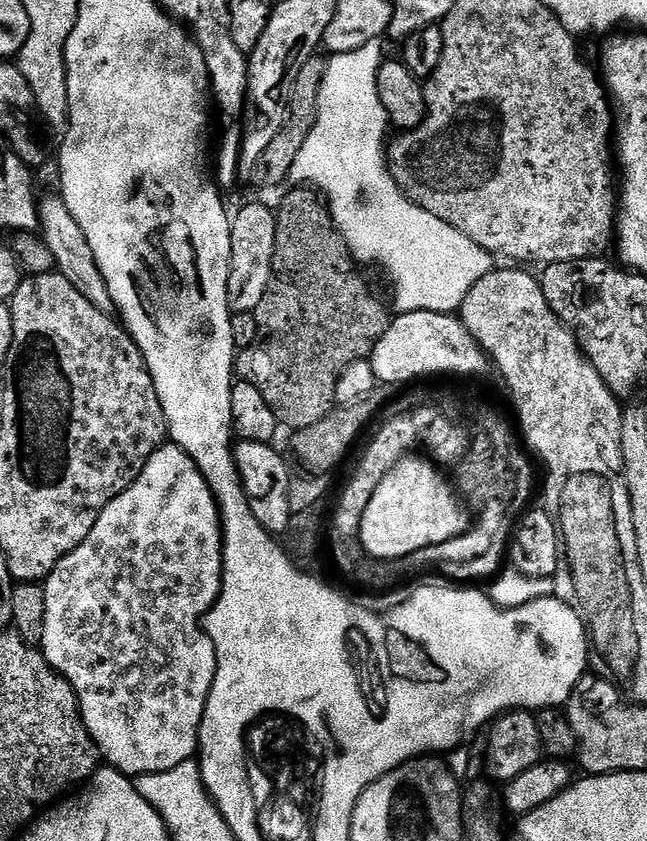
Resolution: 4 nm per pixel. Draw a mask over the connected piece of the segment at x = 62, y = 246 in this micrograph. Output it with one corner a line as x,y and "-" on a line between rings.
55,195
48,196
45,200
43,197
39,201
40,226
38,229
39,235
44,235
44,244
48,247
53,262
56,263
53,264
55,271
59,272
62,278
66,278
66,282
70,282
70,286
74,286
74,290
78,290
82,298
94,302
98,310
111,313
112,299
110,290
106,290
109,277
104,273
105,269
101,264
94,262
94,250
90,250
90,242
86,242
86,234
82,234
82,226
78,226
74,214
70,214
63,195

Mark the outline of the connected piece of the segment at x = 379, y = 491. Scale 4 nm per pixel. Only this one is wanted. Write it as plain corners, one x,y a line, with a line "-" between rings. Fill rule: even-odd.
419,455
405,456
393,469
382,478
381,485
374,491
370,504
366,506
362,516
358,533
358,544
371,559
379,562
382,560
401,560
404,556
414,554
426,546
445,544
461,536
470,528
468,516
464,513
462,505
456,501
453,485
448,485
448,480
443,471
431,459
419,460

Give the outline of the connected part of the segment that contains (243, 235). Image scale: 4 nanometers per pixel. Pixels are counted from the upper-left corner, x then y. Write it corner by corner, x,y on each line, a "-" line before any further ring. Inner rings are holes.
248,204
234,212
231,222
228,306
233,313
255,313
274,283
272,263
276,245
276,212
264,204

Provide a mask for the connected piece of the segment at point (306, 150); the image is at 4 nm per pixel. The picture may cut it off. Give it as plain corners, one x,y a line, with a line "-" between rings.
380,40
374,42
366,42
366,46
358,46
358,50
350,50
349,52
337,52
327,61
328,69
322,78
322,86
318,94
318,106
316,107
316,121
310,130
310,138
306,138
306,146
302,146
302,151
298,154
297,160
294,161
292,167
291,183
296,186
311,186
313,189
322,193
323,199
328,205
328,211
332,214
332,220
336,224
337,230
342,234
342,238
346,242
349,252
352,254
353,260
357,265
377,264
378,267
384,268
384,272
388,275
388,280
392,283
392,300
396,303
395,311
402,312
446,312
455,313
462,306
462,302
466,298
466,294
470,294
470,290
474,290
474,286
482,278
486,278
486,274
493,271
494,260
485,248
478,246
470,238
466,238
466,234
462,234
462,230
454,230
454,226
450,226
450,222
442,222
442,218
434,218
434,214
430,214
426,210
422,210
422,206
418,206
414,202
410,202
410,198
406,198
406,194
402,194
402,190
394,182
394,178
388,169
388,161
386,159
386,139
384,135
390,132
388,123
388,115
382,106
382,98
378,98
378,70
386,59
383,43

